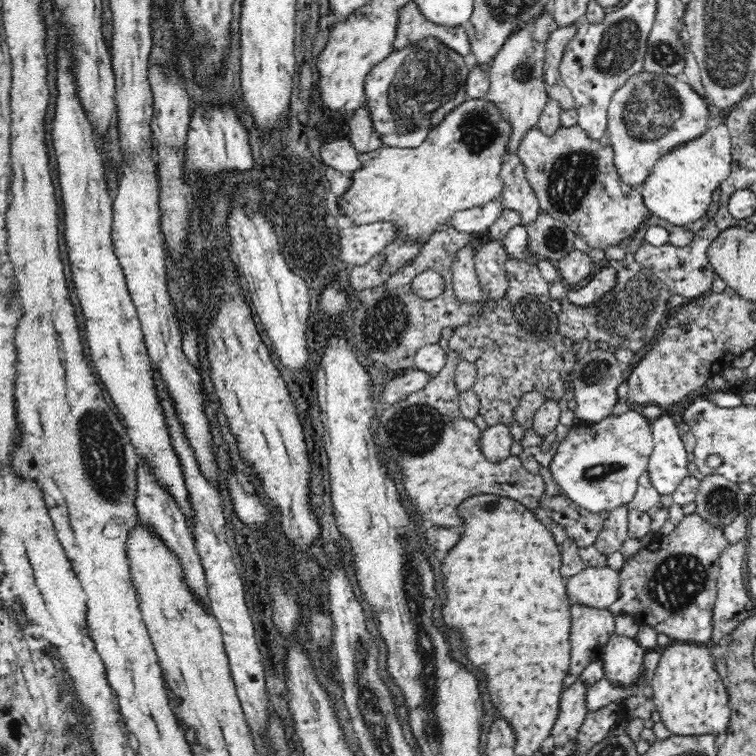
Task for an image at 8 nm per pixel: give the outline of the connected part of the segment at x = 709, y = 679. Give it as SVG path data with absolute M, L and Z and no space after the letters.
M677 642L661 652L652 676L653 703L661 721L674 735L704 735L718 737L726 732L731 710L726 687L718 676L718 662L702 643Z

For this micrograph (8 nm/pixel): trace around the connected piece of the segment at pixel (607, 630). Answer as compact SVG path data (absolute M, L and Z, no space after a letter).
M583 604L571 606L572 654L566 686L578 681L588 664L601 660L603 648L614 634L614 617L608 608L592 608Z

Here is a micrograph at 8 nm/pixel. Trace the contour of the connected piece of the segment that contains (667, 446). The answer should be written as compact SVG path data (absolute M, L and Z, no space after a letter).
M666 411L659 418L650 421L653 434L654 446L647 467L648 475L652 486L660 495L673 494L678 486L682 484L684 478L689 477L688 463L691 459L690 454L684 449L684 442L678 435L677 426Z

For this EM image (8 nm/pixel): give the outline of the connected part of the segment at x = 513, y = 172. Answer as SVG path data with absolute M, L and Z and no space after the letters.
M516 153L507 156L499 175L503 187L498 198L503 208L519 212L521 224L525 227L532 224L541 213L539 200L526 178L525 166Z

